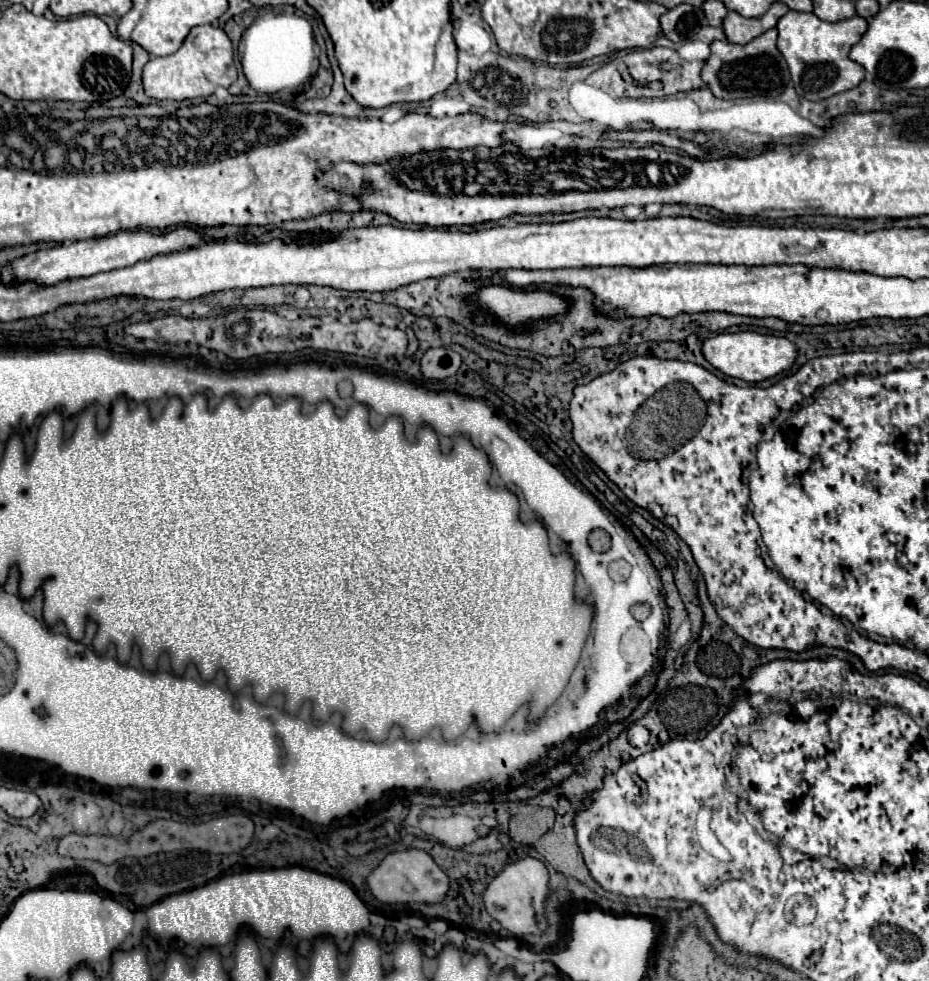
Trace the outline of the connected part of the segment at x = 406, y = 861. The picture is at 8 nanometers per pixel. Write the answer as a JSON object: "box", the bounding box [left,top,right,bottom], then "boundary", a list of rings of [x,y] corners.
{"box":[367,850,449,904],"boundary":[[[403,850],[387,854],[379,866],[375,866],[367,876],[367,886],[371,894],[385,904],[411,904],[411,902],[439,902],[449,890],[447,874],[433,862],[433,858],[423,850]]]}

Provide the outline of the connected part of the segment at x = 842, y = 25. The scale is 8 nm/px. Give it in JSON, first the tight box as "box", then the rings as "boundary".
{"box":[777,10,867,100],"boundary":[[[789,10],[785,16],[781,16],[777,22],[777,48],[791,70],[795,92],[807,100],[823,100],[855,88],[863,80],[865,68],[849,58],[849,50],[853,44],[857,44],[865,30],[867,20],[861,16],[853,16],[841,22],[823,22],[815,14],[795,10]]]}

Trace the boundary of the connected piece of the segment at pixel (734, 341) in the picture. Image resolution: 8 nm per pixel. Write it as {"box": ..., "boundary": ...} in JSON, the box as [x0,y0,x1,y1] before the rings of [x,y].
{"box":[703,332,797,382],"boundary":[[[735,332],[735,334],[717,334],[707,338],[703,344],[705,358],[723,374],[741,378],[745,382],[763,382],[785,370],[789,370],[797,358],[797,348],[783,336],[763,336],[757,332]]]}

